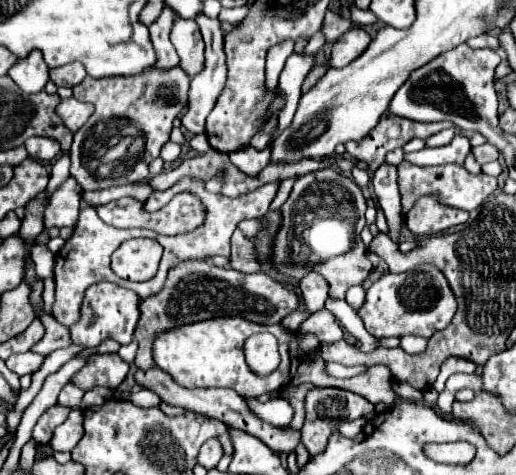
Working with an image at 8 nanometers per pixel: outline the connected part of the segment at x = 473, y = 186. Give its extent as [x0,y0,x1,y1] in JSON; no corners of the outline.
[398,161,498,213]

